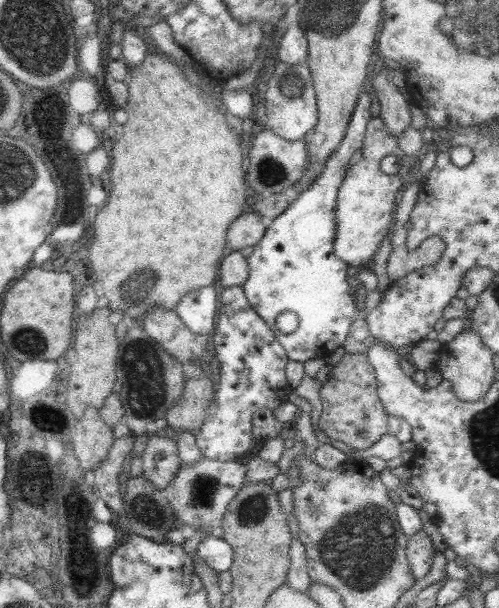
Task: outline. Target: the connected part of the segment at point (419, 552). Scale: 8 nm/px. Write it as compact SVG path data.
M423 530L408 537L406 554L415 581L421 580L434 562L436 547L433 547L431 541L430 536Z

